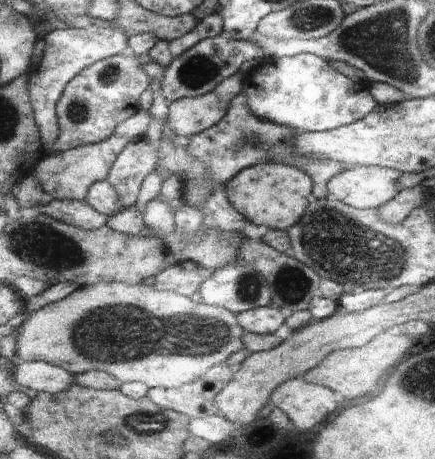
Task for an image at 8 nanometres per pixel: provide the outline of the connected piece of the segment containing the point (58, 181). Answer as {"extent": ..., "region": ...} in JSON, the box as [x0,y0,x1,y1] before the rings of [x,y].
{"extent":[32,109,151,200],"region":[[[140,109],[137,114],[115,126],[111,136],[103,142],[96,143],[97,146],[95,144],[82,145],[57,152],[49,158],[43,158],[43,162],[39,162],[36,167],[33,167],[32,172],[35,174],[35,178],[39,180],[41,188],[54,200],[57,200],[57,198],[59,200],[83,198],[91,184],[105,181],[108,178],[115,158],[123,152],[123,148],[128,146],[131,141],[144,137],[151,122],[149,112]]]}

